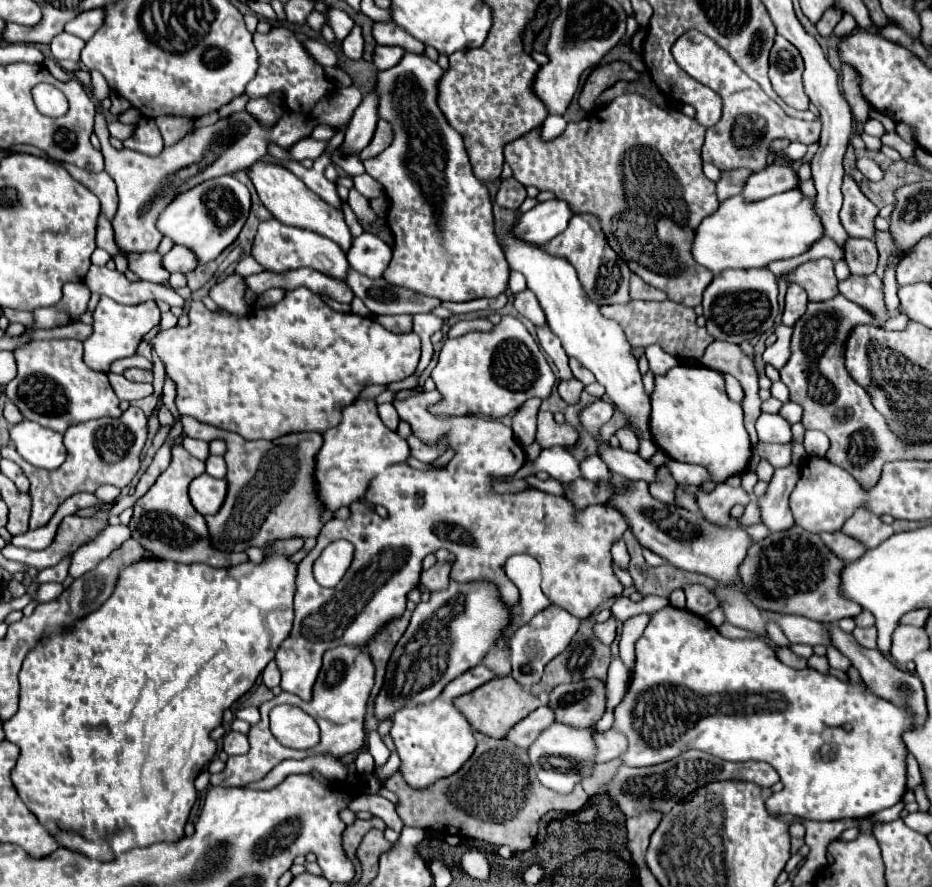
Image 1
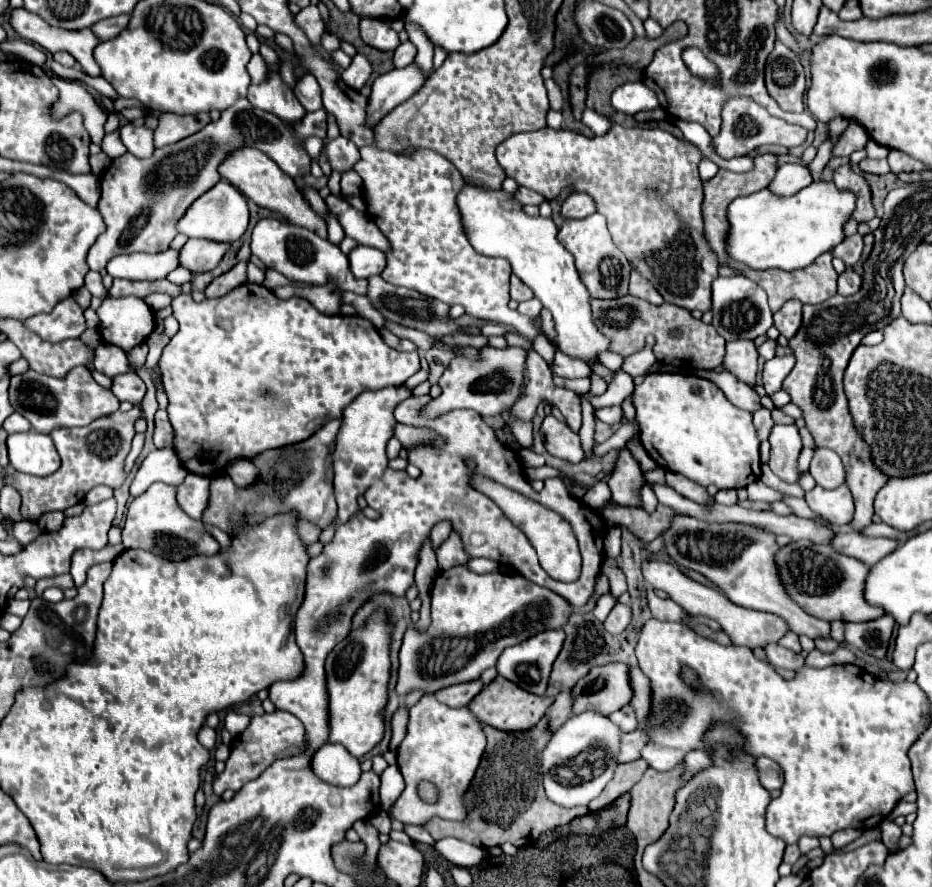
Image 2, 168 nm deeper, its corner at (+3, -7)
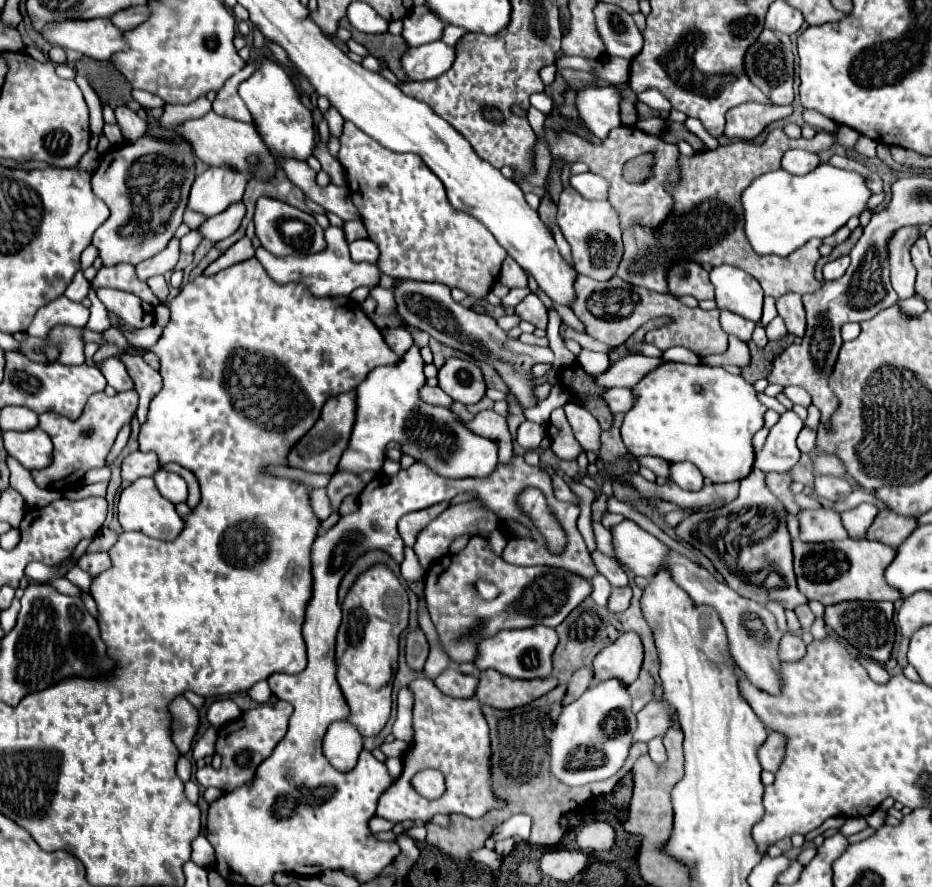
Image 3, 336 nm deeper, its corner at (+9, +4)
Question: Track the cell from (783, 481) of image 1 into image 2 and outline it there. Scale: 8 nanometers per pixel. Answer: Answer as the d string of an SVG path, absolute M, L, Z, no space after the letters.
M776 424L770 434L770 470L786 482L798 482L798 456L802 450L802 440L796 424Z

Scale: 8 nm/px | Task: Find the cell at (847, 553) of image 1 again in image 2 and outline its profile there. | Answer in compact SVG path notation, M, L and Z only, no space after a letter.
M852 532L852 534L836 534L832 546L838 552L862 560L866 566L874 566L884 556L894 552L900 546L900 542L892 538L868 538L858 532Z

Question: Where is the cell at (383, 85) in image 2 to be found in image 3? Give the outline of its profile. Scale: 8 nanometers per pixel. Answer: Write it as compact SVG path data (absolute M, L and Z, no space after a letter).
M442 41L410 47L400 57L406 81L428 81L432 77L438 77L440 73L450 69L452 61L454 47L448 47Z

